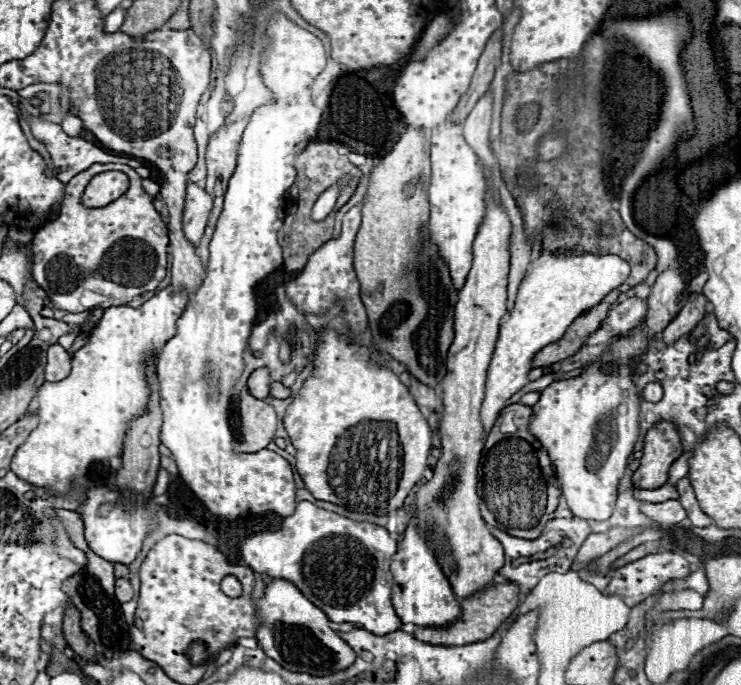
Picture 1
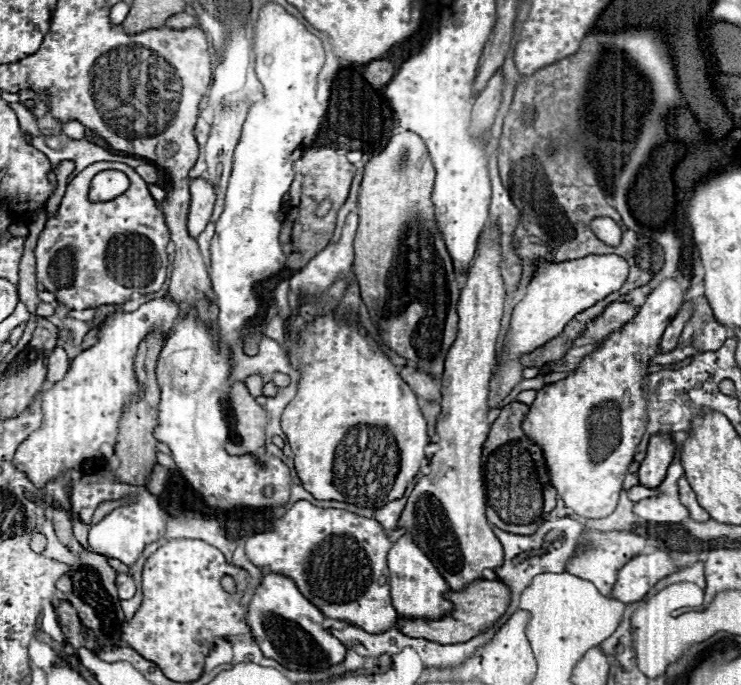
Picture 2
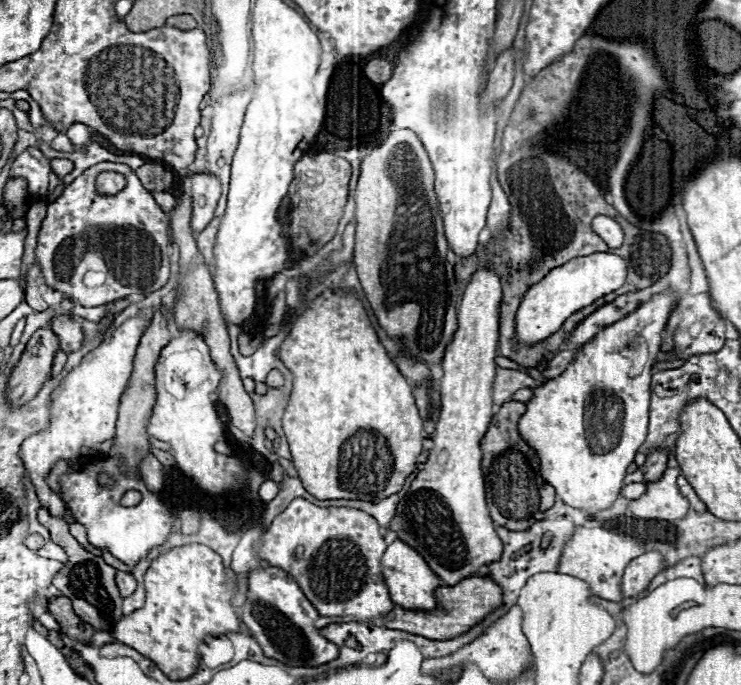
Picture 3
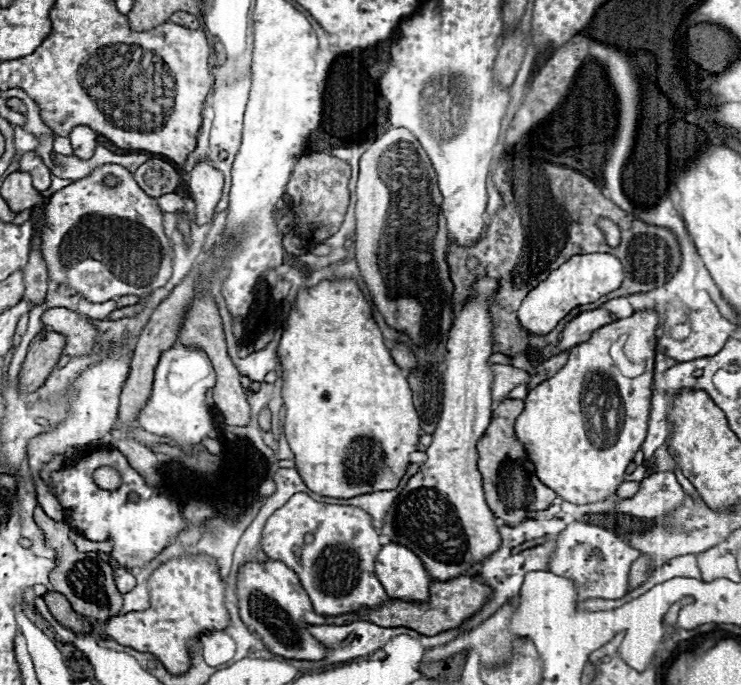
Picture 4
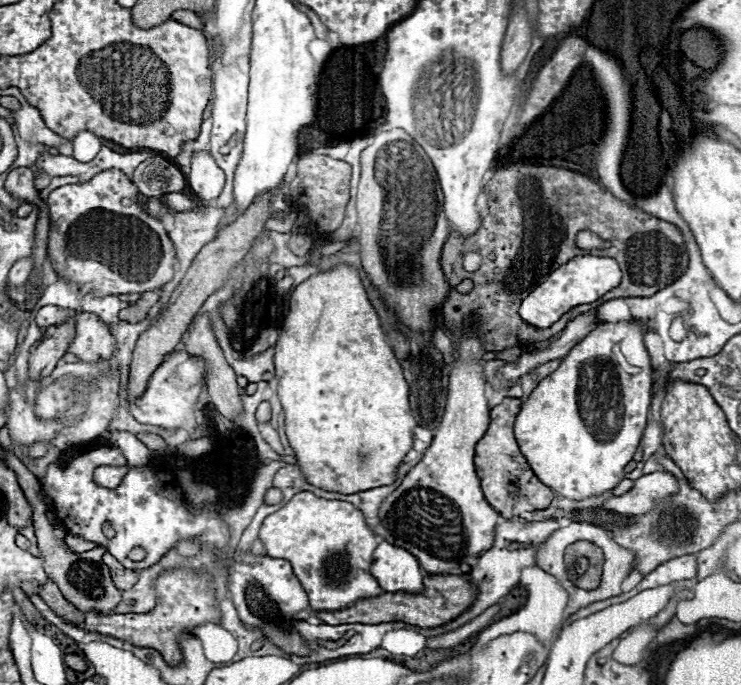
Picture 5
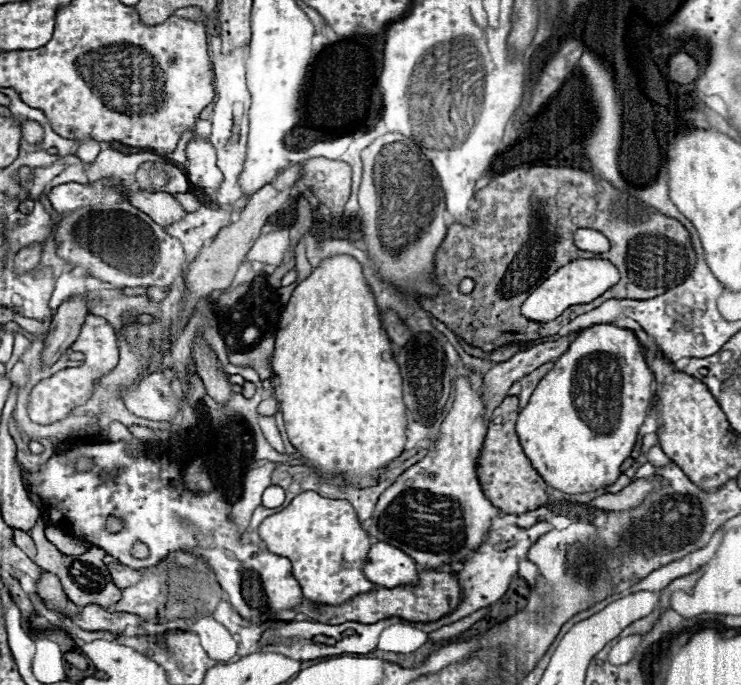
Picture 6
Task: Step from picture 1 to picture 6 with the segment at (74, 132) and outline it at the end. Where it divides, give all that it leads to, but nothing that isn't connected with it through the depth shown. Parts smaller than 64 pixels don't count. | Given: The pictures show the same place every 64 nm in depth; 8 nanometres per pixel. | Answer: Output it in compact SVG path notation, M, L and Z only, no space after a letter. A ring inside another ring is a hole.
M82 138L76 156L78 156L84 164L88 164L88 162L94 162L94 160L96 160L96 154L98 154L98 152L100 152L100 142L98 142L98 140L94 140L94 138Z

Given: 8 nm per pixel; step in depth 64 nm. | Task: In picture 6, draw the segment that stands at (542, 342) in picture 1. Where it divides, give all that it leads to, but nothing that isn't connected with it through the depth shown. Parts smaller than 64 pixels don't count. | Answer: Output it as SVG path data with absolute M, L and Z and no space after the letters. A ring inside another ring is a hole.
M580 258L580 260L572 260L566 266L562 266L560 270L556 270L548 280L544 280L522 304L522 314L528 320L534 322L552 322L556 320L566 308L574 306L574 304L588 304L592 300L596 300L598 296L602 296L606 290L610 290L614 284L618 284L620 274L618 268L610 262L610 260L596 260L596 258Z

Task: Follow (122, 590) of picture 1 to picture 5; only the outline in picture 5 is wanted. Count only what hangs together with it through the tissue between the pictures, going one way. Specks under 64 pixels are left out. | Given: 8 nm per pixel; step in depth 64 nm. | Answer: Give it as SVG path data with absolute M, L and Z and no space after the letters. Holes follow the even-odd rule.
M108 552L104 554L104 562L110 566L112 570L112 580L116 584L118 590L130 590L134 584L136 584L136 574L134 570L128 570L124 568L116 558L112 558Z

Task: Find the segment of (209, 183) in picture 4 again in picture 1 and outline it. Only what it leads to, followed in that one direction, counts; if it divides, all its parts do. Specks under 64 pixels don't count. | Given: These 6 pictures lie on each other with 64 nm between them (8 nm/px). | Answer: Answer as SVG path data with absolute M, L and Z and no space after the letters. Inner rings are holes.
M190 184L188 194L186 194L186 204L184 204L182 228L184 228L184 234L190 240L190 244L196 248L200 246L200 238L208 224L210 210L212 210L212 196L206 194L204 188Z

